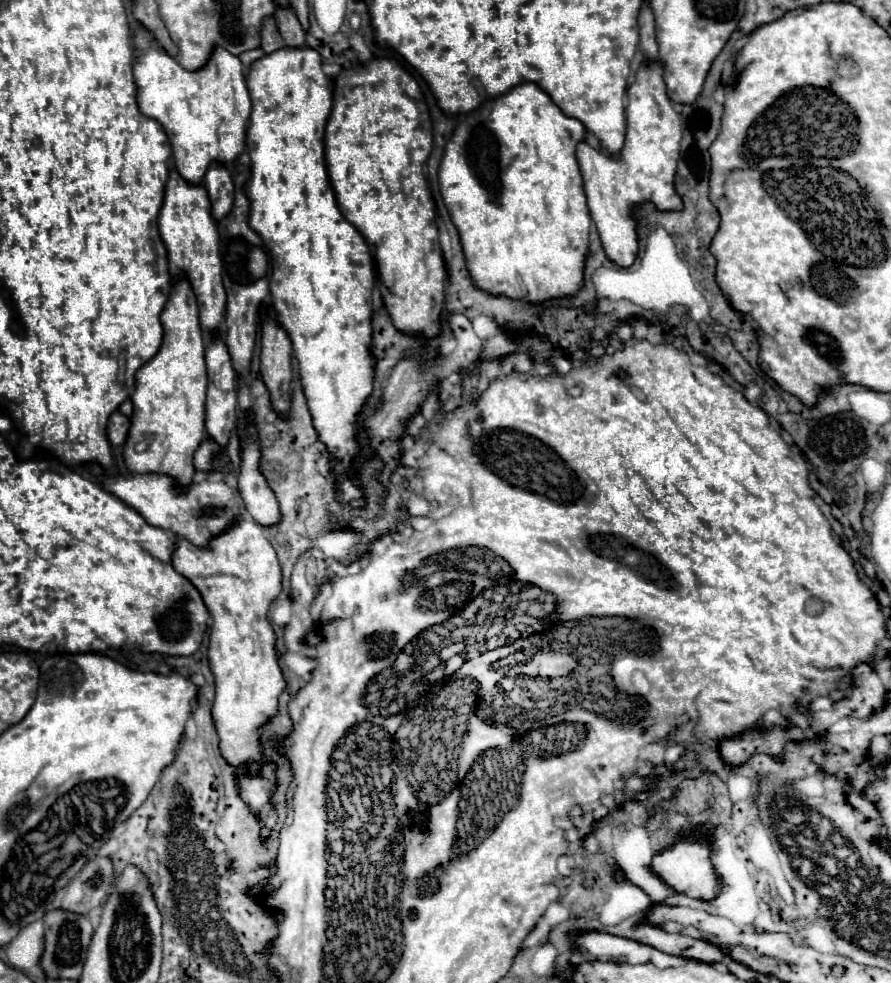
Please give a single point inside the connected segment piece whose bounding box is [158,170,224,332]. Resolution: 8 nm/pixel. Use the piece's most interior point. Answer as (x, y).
(186, 225)

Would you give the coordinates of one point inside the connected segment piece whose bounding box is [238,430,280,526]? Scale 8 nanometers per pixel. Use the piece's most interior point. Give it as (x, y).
(260, 503)

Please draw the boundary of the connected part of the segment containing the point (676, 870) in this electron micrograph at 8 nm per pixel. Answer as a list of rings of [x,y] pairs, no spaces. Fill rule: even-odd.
[[[692,826],[692,830],[688,834],[678,834],[676,842],[664,850],[660,850],[654,858],[652,858],[652,870],[662,878],[662,882],[688,896],[688,898],[696,898],[696,900],[714,900],[720,892],[720,880],[718,874],[712,866],[712,832],[704,832],[702,826]]]

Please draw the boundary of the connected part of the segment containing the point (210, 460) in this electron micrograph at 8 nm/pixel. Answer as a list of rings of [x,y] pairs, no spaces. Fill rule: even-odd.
[[[212,438],[202,440],[202,444],[194,452],[194,468],[198,472],[206,472],[206,474],[218,472],[222,476],[226,476],[226,474],[230,474],[234,470],[232,464],[230,464],[226,448],[216,444]]]

